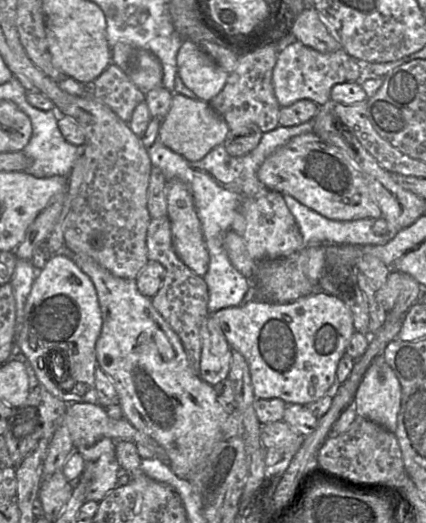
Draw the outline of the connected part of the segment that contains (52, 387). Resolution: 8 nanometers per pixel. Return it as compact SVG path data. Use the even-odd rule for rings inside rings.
M65 253L52 255L45 266L37 271L32 289L26 300L24 319L20 335L17 336L16 351L23 354L33 368L35 375L49 393L65 403L92 403L98 404L95 389L96 342L102 329L102 314L94 283L76 263ZM44 357L50 360L49 367L43 363ZM44 372L51 373L52 379L43 376Z

